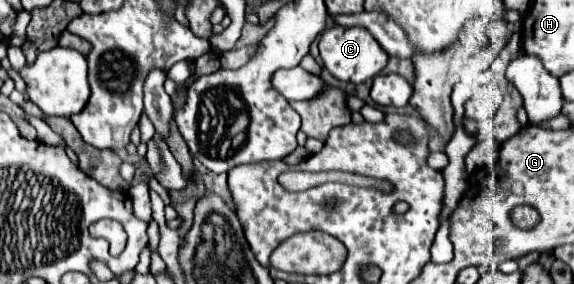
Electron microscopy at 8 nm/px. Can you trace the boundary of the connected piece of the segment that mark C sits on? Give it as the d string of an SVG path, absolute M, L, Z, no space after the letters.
M335 24L333 28L327 28L319 38L319 52L323 58L323 66L337 80L353 82L353 84L361 84L365 80L375 78L379 72L383 72L383 68L389 62L389 54L383 52L381 44L377 44L377 40L371 36L371 32L367 32L365 28L359 28L359 26L343 28L343 26Z

